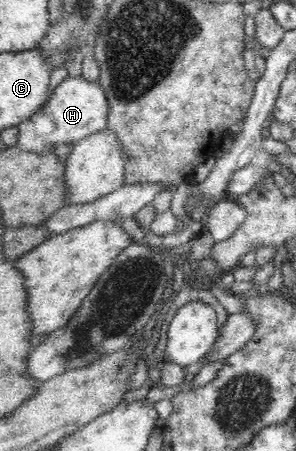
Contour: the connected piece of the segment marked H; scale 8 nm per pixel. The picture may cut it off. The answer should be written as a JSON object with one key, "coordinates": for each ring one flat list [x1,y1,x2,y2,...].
{"coordinates":[[82,75,68,77,53,89,48,99,30,119,17,125,16,146,27,152,46,154,58,145,74,145,93,133,106,129,108,100,99,82,88,82]]}

